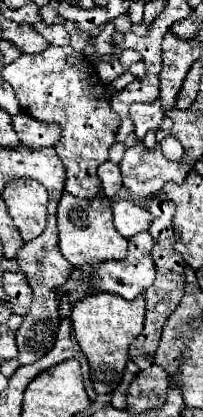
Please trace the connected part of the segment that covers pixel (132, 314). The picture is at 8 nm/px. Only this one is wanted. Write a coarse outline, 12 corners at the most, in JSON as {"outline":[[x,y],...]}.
{"outline":[[92,293],[72,329],[98,395],[122,381],[144,297]]}

